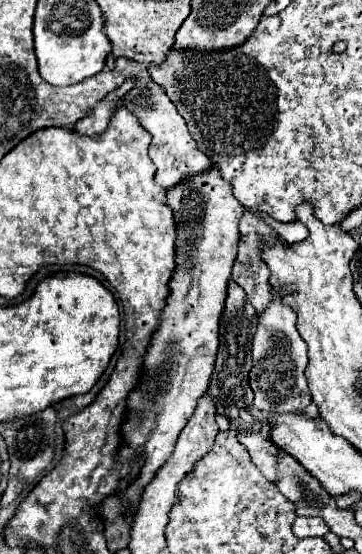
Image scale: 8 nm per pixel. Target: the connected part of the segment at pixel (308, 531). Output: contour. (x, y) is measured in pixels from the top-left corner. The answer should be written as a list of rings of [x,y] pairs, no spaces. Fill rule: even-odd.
[[[298,516],[292,530],[294,530],[294,534],[298,538],[308,538],[308,536],[324,536],[328,532],[328,526],[326,526],[326,522],[322,518]]]

